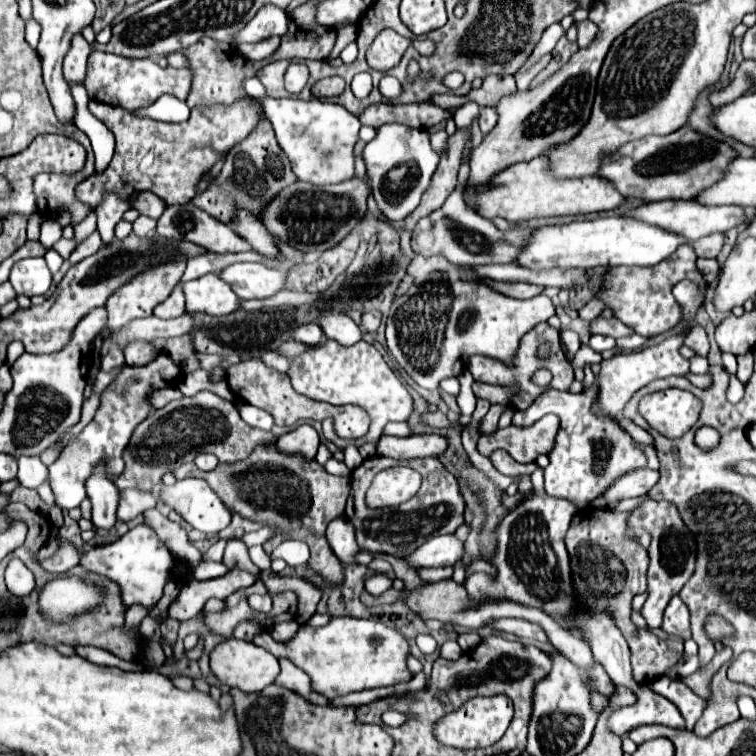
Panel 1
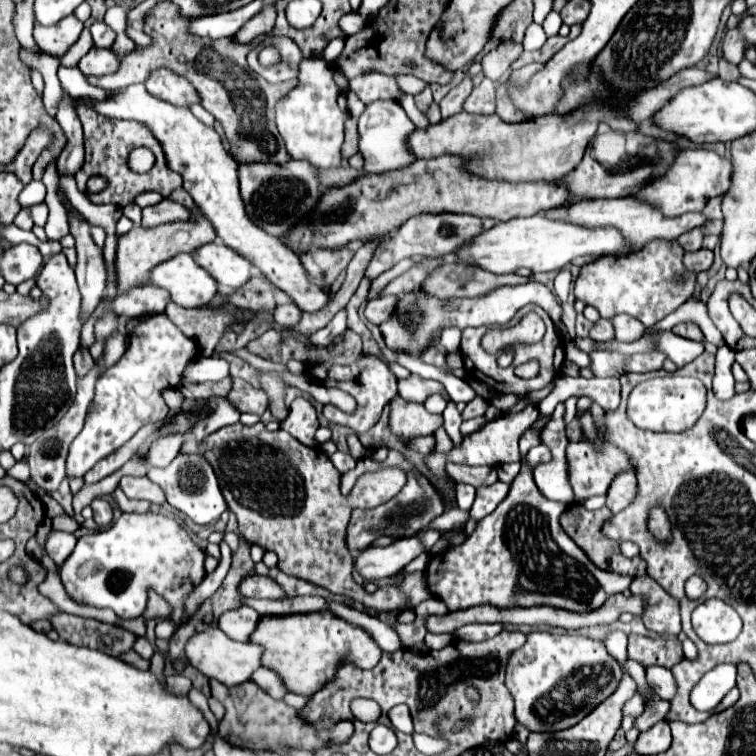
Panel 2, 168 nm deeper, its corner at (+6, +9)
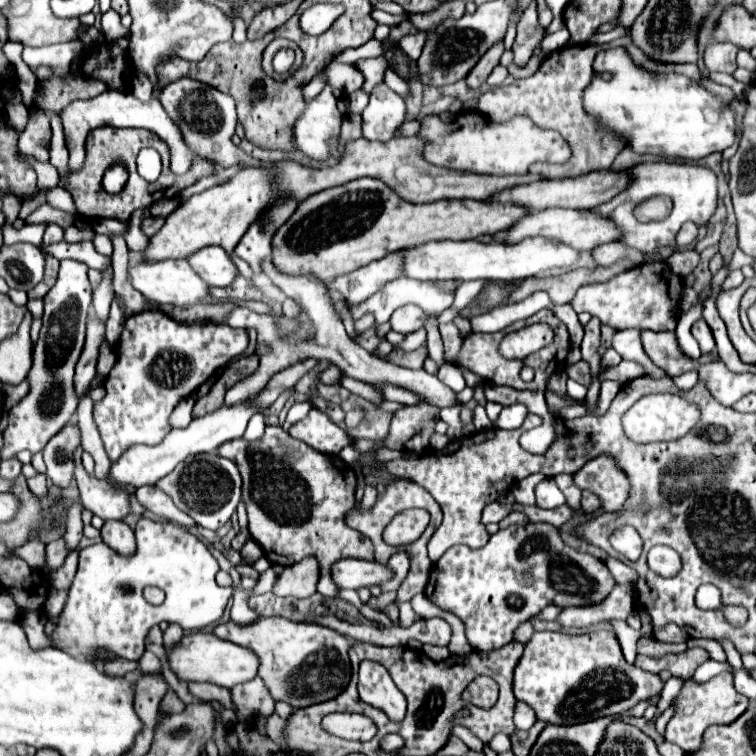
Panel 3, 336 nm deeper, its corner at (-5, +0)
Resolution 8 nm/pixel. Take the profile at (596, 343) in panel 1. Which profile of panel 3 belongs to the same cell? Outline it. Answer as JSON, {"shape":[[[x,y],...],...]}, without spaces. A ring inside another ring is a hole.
{"shape":[[[618,330],[612,338],[612,348],[624,358],[624,360],[634,360],[640,362],[646,368],[648,376],[664,376],[664,372],[660,372],[644,354],[642,344],[640,344],[640,330]]]}

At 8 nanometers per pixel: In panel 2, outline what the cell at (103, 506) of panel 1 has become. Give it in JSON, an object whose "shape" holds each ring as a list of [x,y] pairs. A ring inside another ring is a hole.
{"shape":[[[95,499],[91,503],[91,507],[93,507],[93,519],[95,519],[97,525],[105,527],[105,525],[109,525],[113,521],[113,509],[111,509],[111,505],[107,501]]]}

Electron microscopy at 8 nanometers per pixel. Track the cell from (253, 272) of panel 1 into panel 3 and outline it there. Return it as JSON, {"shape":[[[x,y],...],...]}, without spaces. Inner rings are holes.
{"shape":[[[208,246],[188,258],[192,268],[204,278],[210,286],[230,286],[236,280],[236,266],[232,258],[220,246]]]}

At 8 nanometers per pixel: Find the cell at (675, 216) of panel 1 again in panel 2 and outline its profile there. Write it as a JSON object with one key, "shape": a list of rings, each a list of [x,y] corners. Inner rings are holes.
{"shape":[[[625,197],[625,199],[583,199],[583,201],[575,201],[569,205],[565,203],[565,205],[541,211],[541,215],[545,215],[547,219],[581,223],[581,227],[617,227],[617,231],[621,231],[621,235],[625,235],[627,239],[633,239],[635,249],[643,247],[645,243],[651,243],[653,239],[677,239],[679,235],[683,235],[695,227],[701,227],[705,223],[705,217],[701,213],[685,213],[681,217],[667,219],[657,209],[649,207],[647,203],[635,201],[631,197]]]}

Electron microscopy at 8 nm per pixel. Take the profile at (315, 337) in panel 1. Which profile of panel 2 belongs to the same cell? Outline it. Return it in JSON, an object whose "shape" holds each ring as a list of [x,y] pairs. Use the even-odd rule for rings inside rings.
{"shape":[[[285,303],[285,305],[277,305],[273,309],[273,319],[283,325],[283,327],[291,327],[301,319],[301,309],[295,303]]]}

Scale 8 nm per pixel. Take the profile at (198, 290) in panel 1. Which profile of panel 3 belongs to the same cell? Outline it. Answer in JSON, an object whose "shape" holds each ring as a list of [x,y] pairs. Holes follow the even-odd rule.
{"shape":[[[162,260],[156,264],[138,262],[136,266],[128,268],[128,274],[132,286],[138,292],[142,292],[146,300],[158,302],[162,306],[170,304],[176,308],[192,308],[210,296],[210,286],[192,270],[192,266],[186,260]]]}

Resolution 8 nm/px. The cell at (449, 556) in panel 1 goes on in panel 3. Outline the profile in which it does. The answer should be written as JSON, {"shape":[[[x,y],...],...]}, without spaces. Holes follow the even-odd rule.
{"shape":[[[340,560],[332,572],[336,586],[340,588],[364,588],[364,586],[382,586],[394,578],[394,570],[388,564],[376,560]]]}

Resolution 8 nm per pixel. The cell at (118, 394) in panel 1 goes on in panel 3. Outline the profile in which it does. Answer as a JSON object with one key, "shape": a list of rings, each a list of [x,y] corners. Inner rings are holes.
{"shape":[[[146,310],[124,322],[118,360],[104,380],[106,396],[94,404],[104,450],[116,462],[134,444],[160,444],[172,430],[170,414],[176,404],[202,386],[218,368],[242,356],[248,346],[246,330],[218,324],[180,324],[160,310]]]}

